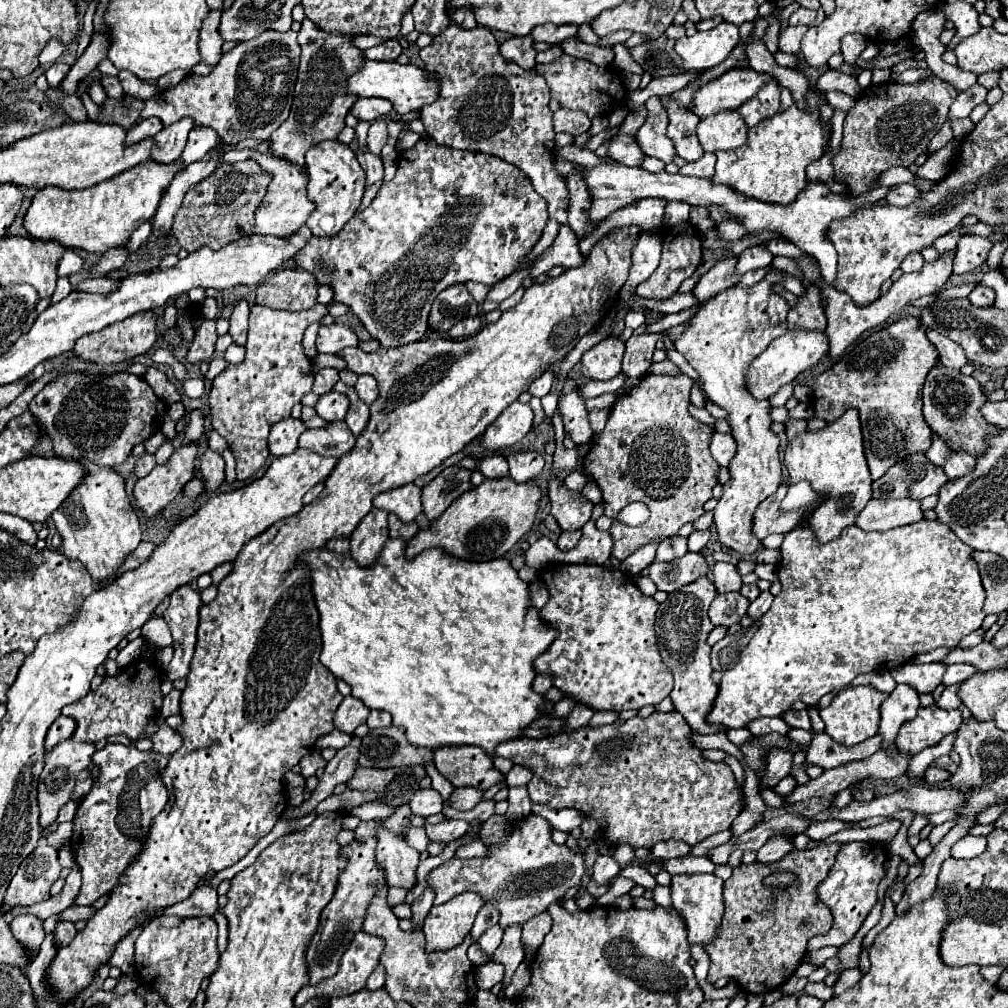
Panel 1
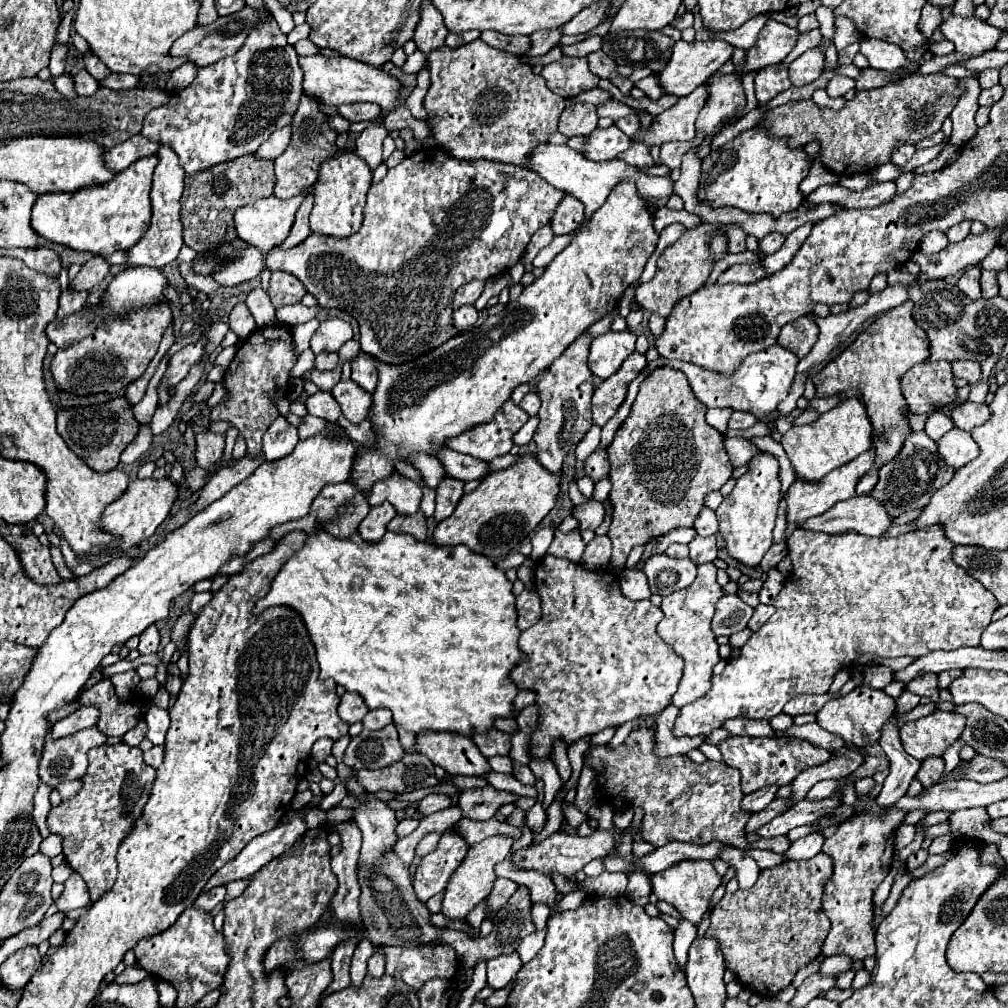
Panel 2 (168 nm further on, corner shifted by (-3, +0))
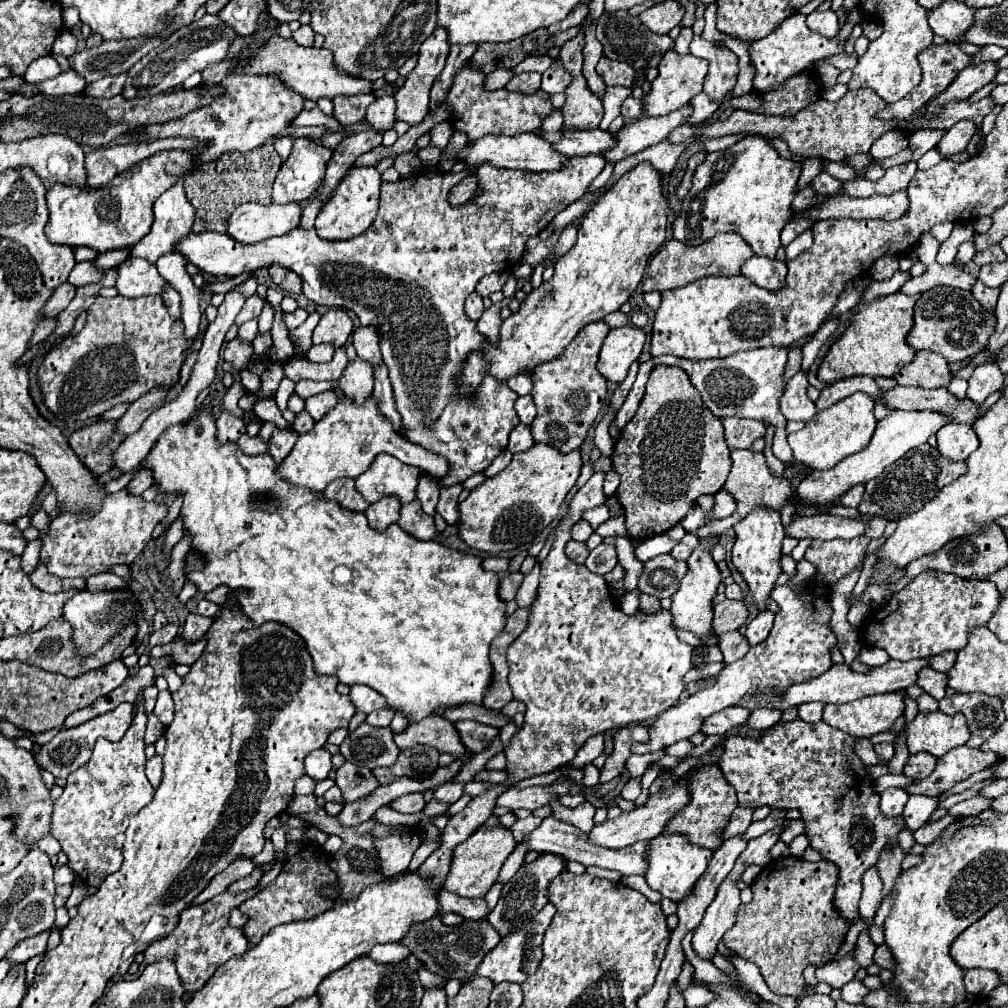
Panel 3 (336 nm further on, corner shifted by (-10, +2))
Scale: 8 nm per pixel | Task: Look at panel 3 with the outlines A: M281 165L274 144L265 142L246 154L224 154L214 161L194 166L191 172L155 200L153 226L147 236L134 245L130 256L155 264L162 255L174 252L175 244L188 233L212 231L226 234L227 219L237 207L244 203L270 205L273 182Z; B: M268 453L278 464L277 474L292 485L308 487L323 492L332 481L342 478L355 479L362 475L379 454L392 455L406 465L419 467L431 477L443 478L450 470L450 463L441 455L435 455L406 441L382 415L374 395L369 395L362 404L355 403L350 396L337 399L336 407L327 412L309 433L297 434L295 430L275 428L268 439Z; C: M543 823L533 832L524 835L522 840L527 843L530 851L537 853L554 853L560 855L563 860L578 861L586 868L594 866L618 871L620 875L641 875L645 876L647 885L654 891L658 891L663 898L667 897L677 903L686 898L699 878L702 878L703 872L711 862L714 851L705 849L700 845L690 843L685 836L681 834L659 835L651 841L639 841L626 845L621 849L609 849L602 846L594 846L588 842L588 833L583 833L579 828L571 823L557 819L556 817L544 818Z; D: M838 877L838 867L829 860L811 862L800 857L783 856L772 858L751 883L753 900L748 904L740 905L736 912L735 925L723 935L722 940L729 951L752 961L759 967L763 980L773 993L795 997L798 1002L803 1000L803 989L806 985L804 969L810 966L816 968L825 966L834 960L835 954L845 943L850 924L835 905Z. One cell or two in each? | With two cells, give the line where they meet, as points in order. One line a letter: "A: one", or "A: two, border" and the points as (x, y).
A: two, border (184, 178), (184, 194), (195, 211), (191, 226), (192, 231)
B: two, border (298, 434), (291, 450), (279, 464)
C: two, border (648, 841), (645, 846), (646, 869), (644, 874)
D: one

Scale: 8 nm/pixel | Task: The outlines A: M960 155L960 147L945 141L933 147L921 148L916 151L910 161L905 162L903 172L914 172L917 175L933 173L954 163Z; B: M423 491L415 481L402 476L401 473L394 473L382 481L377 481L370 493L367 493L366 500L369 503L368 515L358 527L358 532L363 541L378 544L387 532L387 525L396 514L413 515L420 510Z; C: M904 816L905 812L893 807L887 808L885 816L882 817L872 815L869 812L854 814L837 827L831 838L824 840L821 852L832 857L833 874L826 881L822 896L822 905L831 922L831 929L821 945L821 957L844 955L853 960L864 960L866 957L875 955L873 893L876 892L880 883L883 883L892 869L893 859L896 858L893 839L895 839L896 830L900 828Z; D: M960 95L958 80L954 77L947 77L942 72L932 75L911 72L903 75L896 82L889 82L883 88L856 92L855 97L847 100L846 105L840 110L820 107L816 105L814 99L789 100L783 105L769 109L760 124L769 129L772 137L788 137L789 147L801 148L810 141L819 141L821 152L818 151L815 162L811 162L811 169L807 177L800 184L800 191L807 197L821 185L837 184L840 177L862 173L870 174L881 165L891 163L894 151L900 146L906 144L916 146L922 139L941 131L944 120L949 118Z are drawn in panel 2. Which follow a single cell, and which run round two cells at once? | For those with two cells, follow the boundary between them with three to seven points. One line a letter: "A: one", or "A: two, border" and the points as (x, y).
A: two, border (949, 142), (934, 158), (920, 164), (913, 171)
B: two, border (369, 506), (388, 501), (397, 513)
C: one
D: two, border (821, 152), (821, 162), (839, 177)

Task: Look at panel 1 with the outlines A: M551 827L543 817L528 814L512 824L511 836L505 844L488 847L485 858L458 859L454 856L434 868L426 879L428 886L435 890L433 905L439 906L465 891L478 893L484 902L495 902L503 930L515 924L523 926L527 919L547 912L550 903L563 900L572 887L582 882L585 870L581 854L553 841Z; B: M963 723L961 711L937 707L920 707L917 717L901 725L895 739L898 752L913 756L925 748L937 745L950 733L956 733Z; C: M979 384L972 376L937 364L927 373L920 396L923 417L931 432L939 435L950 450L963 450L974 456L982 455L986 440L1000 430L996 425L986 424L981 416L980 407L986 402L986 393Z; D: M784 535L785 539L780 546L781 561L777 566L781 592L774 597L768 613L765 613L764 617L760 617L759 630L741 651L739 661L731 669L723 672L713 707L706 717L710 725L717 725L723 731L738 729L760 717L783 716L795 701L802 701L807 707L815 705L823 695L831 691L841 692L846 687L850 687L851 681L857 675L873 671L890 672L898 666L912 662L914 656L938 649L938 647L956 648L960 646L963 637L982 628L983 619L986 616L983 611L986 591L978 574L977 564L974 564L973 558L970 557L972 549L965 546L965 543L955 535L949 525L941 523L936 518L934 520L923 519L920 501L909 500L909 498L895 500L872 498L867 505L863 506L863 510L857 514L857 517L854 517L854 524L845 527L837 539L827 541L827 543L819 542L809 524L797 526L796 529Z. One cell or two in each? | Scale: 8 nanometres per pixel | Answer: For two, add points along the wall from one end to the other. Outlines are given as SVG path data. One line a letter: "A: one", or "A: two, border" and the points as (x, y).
A: one
B: one
C: one
D: two, border (923, 519), (885, 531), (865, 531), (854, 524)

